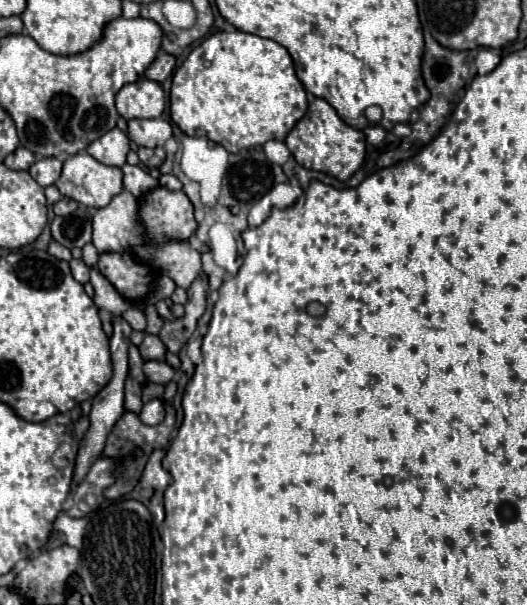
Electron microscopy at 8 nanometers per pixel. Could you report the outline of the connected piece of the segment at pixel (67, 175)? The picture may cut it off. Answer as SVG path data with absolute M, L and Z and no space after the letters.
M78 152L64 160L56 186L66 198L92 208L104 208L124 188L122 170L98 162L88 152Z

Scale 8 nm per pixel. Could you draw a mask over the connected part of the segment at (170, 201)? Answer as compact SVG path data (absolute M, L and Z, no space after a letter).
M154 188L140 198L140 220L152 242L186 240L198 226L186 194L166 188Z

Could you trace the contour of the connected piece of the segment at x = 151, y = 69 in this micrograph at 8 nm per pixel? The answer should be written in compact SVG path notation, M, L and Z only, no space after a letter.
M160 52L156 56L156 60L148 66L146 78L154 80L154 82L164 82L166 78L172 76L174 66L176 66L176 58L172 54L168 54L168 52Z

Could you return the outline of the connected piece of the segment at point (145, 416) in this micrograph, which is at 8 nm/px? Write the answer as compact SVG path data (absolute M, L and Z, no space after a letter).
M150 400L142 408L142 422L148 426L156 426L164 420L164 404L160 400Z

